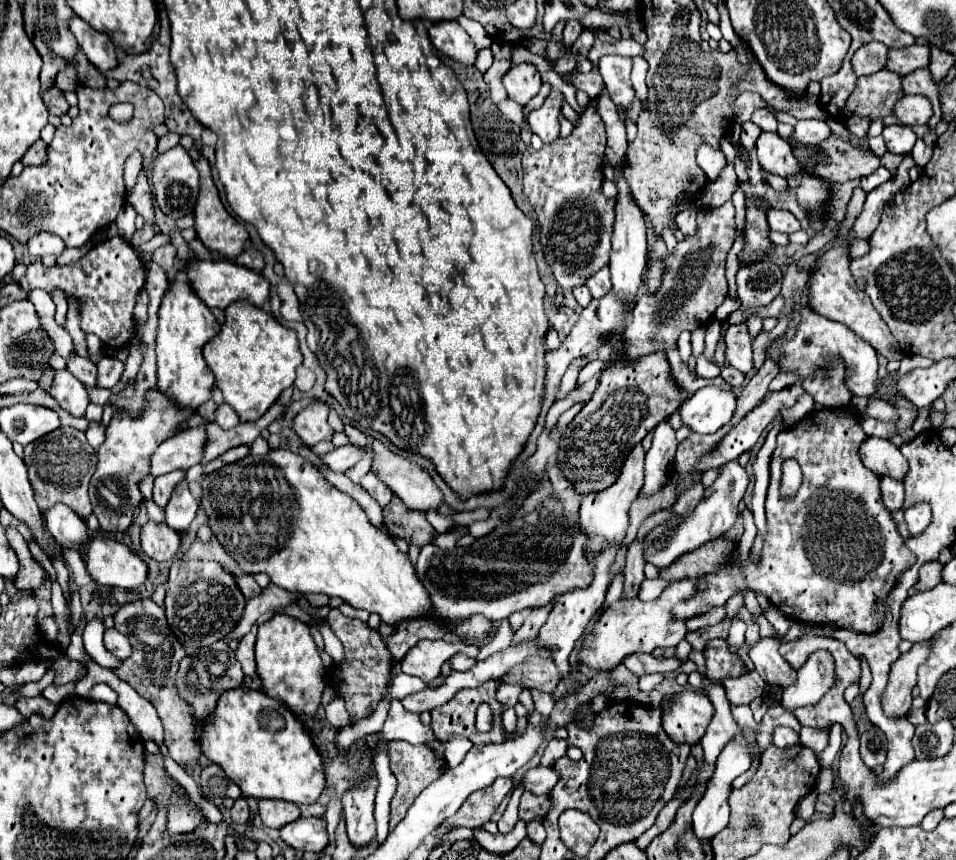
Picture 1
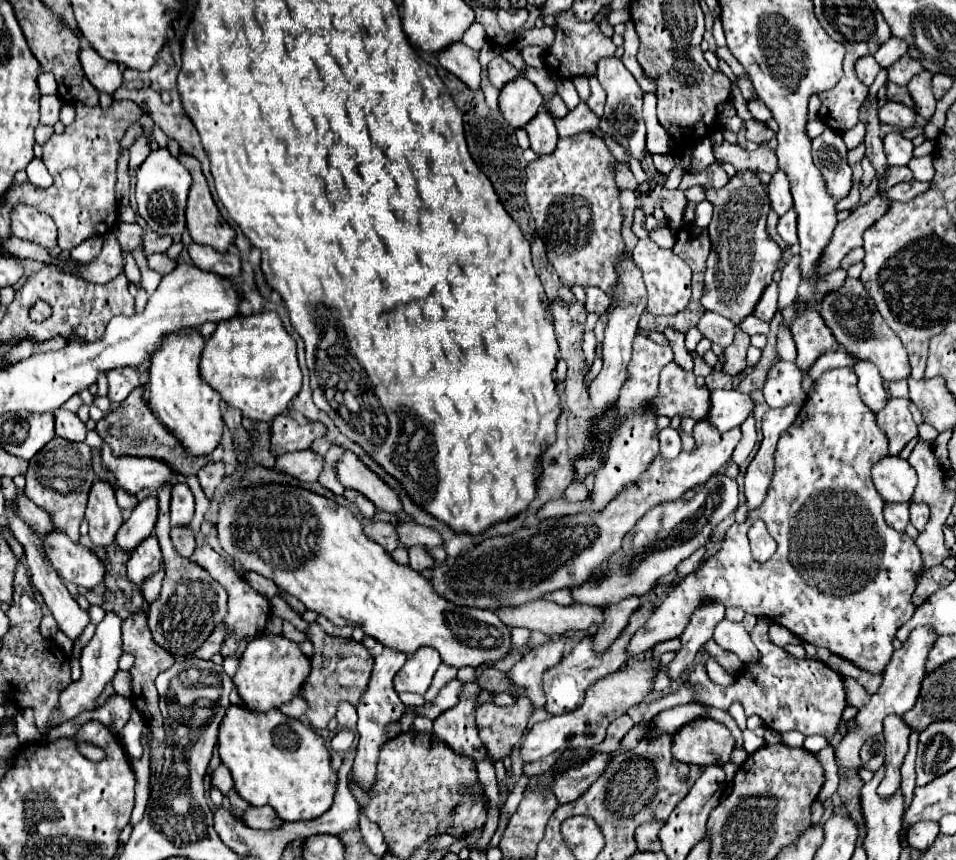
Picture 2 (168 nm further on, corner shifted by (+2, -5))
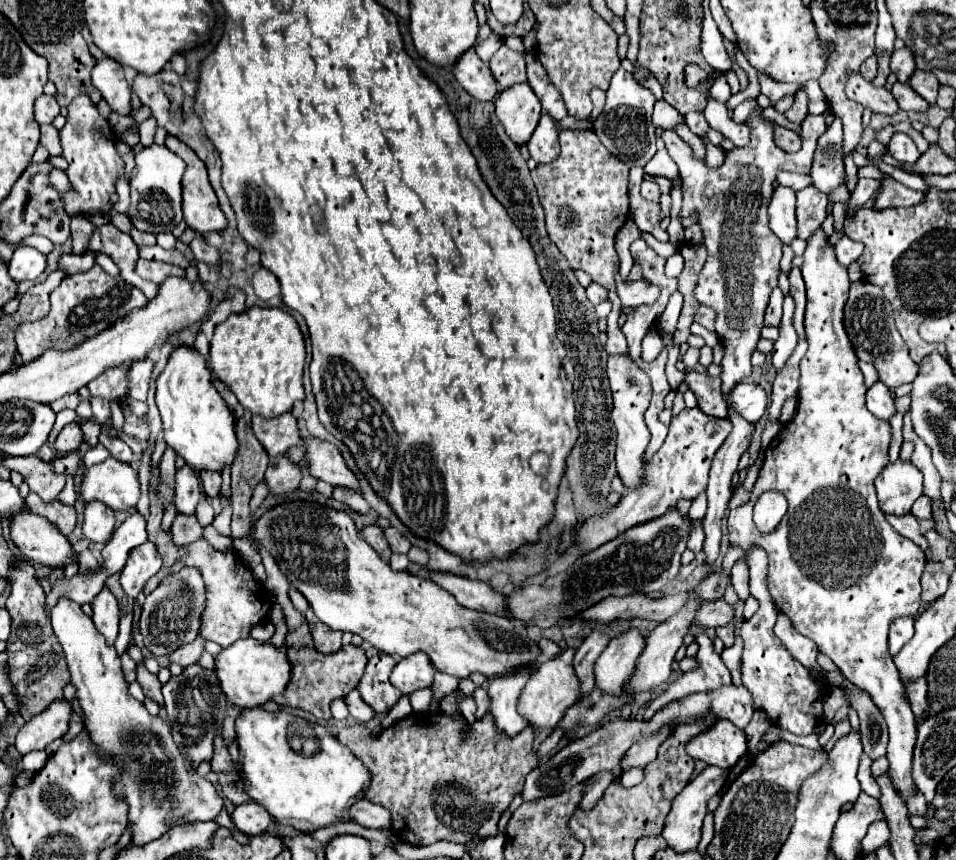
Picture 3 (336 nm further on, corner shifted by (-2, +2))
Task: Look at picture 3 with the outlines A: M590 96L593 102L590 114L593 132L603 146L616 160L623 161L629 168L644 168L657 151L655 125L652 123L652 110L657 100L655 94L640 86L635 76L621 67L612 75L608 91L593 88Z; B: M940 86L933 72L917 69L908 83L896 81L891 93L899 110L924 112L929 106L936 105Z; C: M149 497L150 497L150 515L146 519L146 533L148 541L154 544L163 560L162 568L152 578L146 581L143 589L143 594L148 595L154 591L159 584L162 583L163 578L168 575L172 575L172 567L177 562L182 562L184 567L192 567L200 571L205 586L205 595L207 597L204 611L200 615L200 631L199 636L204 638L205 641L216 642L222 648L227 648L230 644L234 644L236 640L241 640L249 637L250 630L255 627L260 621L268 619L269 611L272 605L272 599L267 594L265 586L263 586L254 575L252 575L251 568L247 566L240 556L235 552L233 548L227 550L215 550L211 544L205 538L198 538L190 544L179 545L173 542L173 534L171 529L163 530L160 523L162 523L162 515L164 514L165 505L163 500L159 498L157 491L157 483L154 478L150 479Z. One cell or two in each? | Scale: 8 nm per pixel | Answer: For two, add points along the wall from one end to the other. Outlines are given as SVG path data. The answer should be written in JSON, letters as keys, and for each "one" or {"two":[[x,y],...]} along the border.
{"A":{"two":[[605,91],[602,111],[592,120]]},"B":{"two":[[909,82],[909,85],[930,105]]},"C":"one"}

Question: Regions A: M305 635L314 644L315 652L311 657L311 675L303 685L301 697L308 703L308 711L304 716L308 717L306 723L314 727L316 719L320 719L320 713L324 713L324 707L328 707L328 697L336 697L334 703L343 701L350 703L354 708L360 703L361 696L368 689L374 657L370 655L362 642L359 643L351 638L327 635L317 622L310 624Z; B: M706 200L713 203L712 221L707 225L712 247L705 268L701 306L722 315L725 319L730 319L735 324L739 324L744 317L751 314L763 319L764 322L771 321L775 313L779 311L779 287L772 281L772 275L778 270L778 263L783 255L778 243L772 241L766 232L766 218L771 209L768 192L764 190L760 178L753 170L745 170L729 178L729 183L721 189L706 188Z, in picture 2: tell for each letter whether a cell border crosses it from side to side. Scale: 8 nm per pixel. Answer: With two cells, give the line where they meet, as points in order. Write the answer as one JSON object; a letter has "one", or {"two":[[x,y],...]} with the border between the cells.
{"A":"one","B":{"two":[[772,282],[763,290],[753,307],[753,313]]}}

